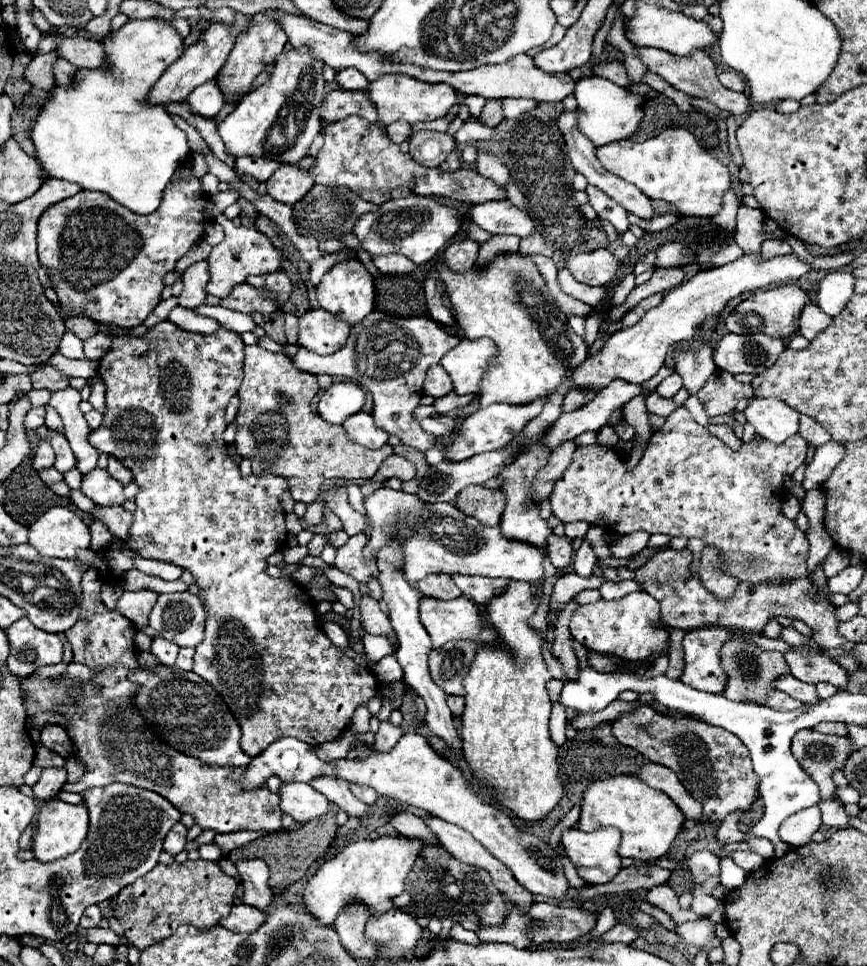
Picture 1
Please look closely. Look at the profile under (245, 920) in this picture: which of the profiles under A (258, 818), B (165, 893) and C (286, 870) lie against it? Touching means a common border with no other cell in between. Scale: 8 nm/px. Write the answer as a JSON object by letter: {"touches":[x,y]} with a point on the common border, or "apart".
{"A":"apart","B":{"touches":[226,915]},"C":"apart"}

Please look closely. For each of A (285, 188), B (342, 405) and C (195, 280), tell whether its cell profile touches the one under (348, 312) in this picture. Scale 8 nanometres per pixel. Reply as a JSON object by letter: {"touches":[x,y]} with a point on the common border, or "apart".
{"A":"apart","B":"apart","C":"apart"}

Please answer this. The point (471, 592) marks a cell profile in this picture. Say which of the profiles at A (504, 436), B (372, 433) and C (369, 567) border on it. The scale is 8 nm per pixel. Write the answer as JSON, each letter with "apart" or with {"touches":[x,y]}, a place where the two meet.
{"A":"apart","B":"apart","C":"apart"}

